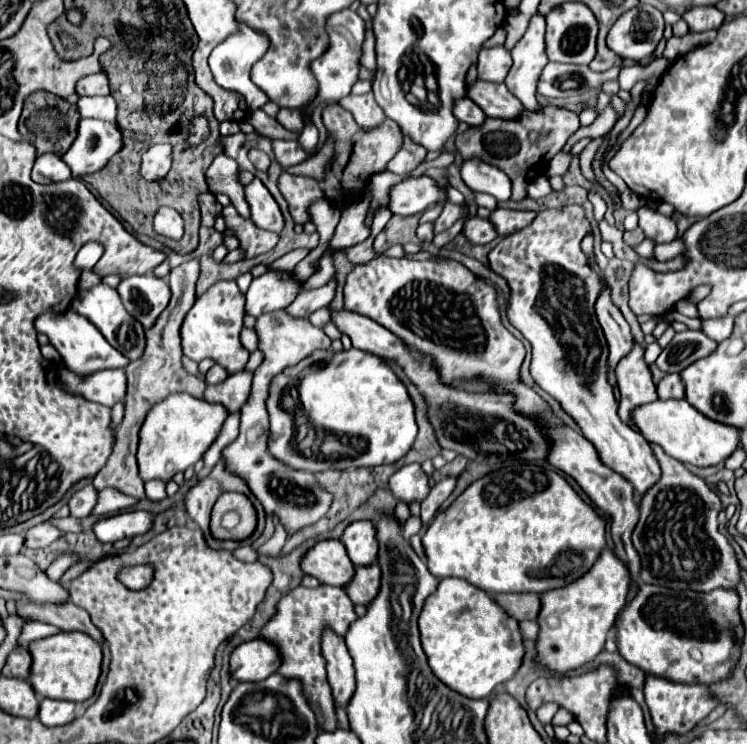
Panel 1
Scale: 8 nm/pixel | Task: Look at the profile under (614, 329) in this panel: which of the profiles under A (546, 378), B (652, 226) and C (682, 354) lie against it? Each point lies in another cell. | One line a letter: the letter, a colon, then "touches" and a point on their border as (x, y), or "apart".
A: touches (604, 338)
B: apart
C: apart

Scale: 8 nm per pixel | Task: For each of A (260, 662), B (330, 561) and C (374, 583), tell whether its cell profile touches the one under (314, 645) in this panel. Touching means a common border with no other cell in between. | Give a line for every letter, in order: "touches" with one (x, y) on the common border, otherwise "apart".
A: touches (277, 647)
B: touches (332, 585)
C: touches (349, 596)

